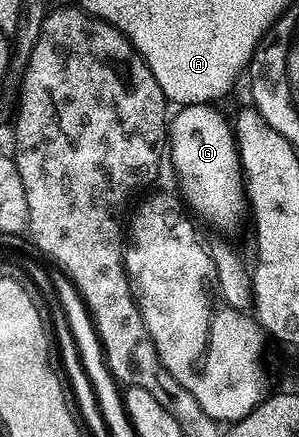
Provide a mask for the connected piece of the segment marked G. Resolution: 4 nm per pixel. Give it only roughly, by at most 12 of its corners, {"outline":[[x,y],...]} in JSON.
{"outline":[[177,108],[166,145],[178,193],[216,229],[246,213],[233,126]]}

